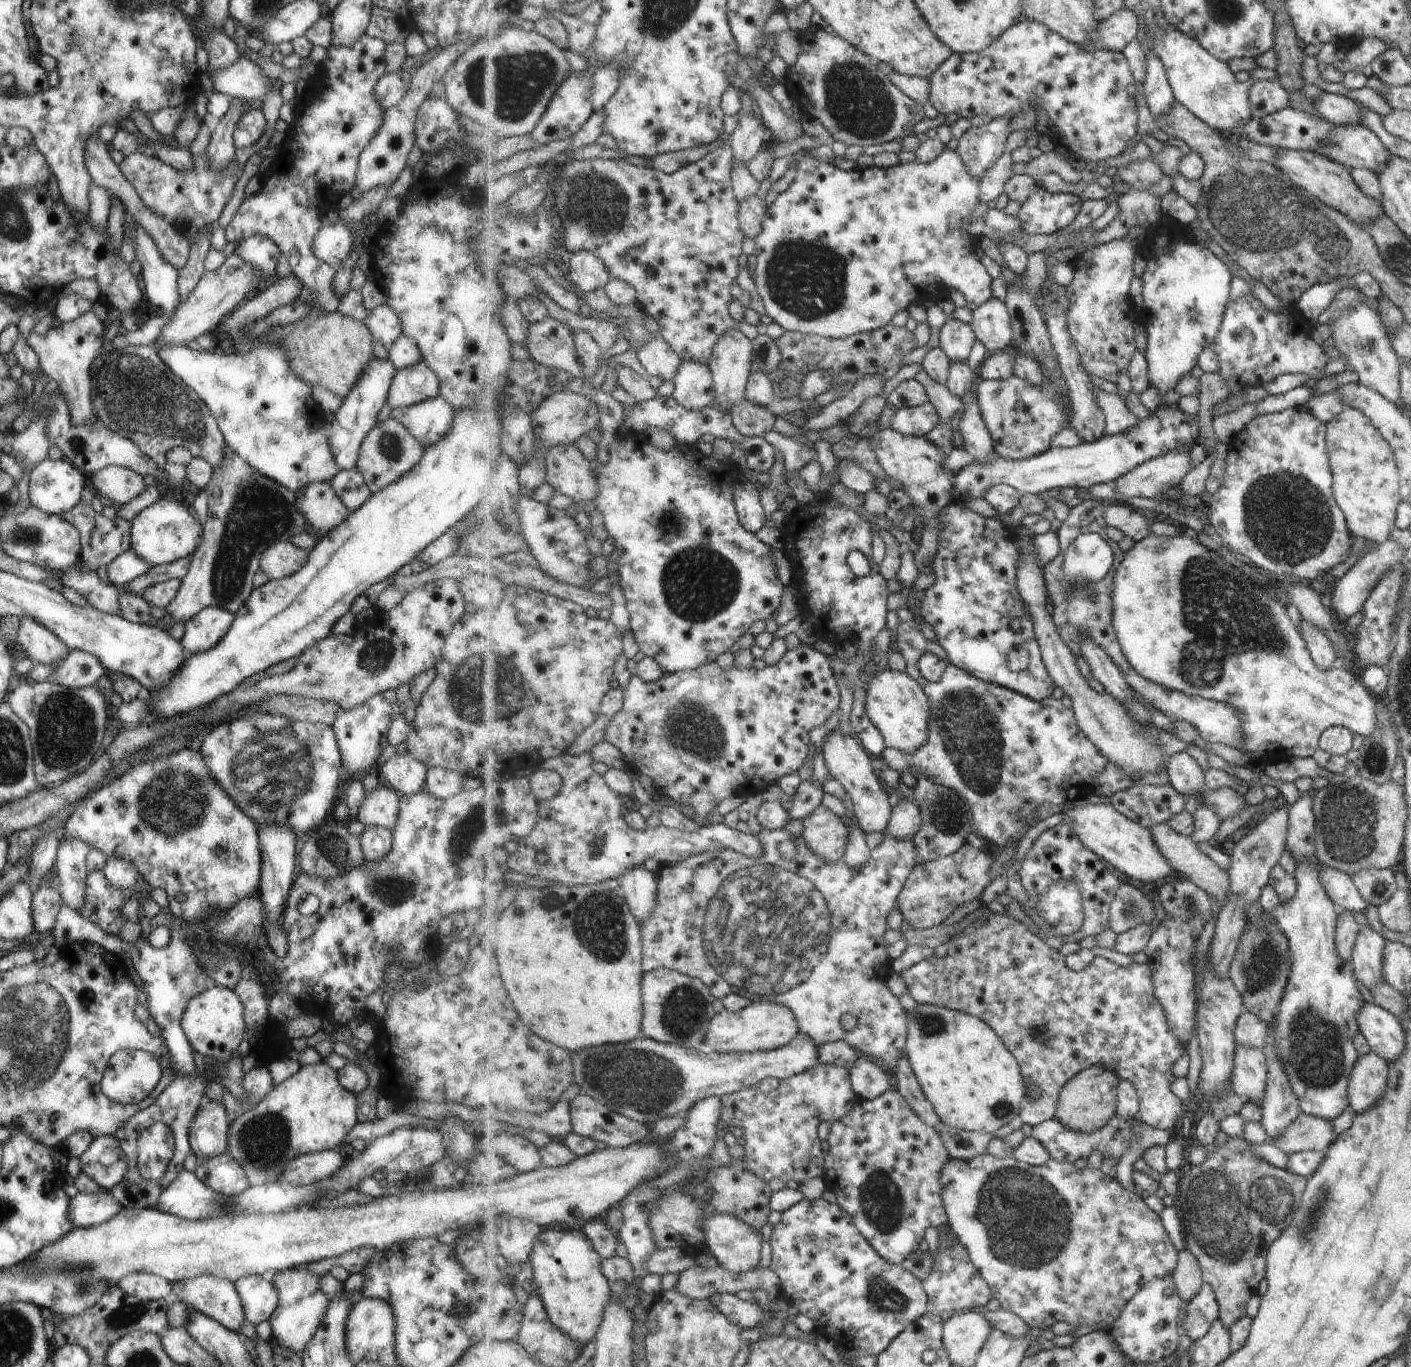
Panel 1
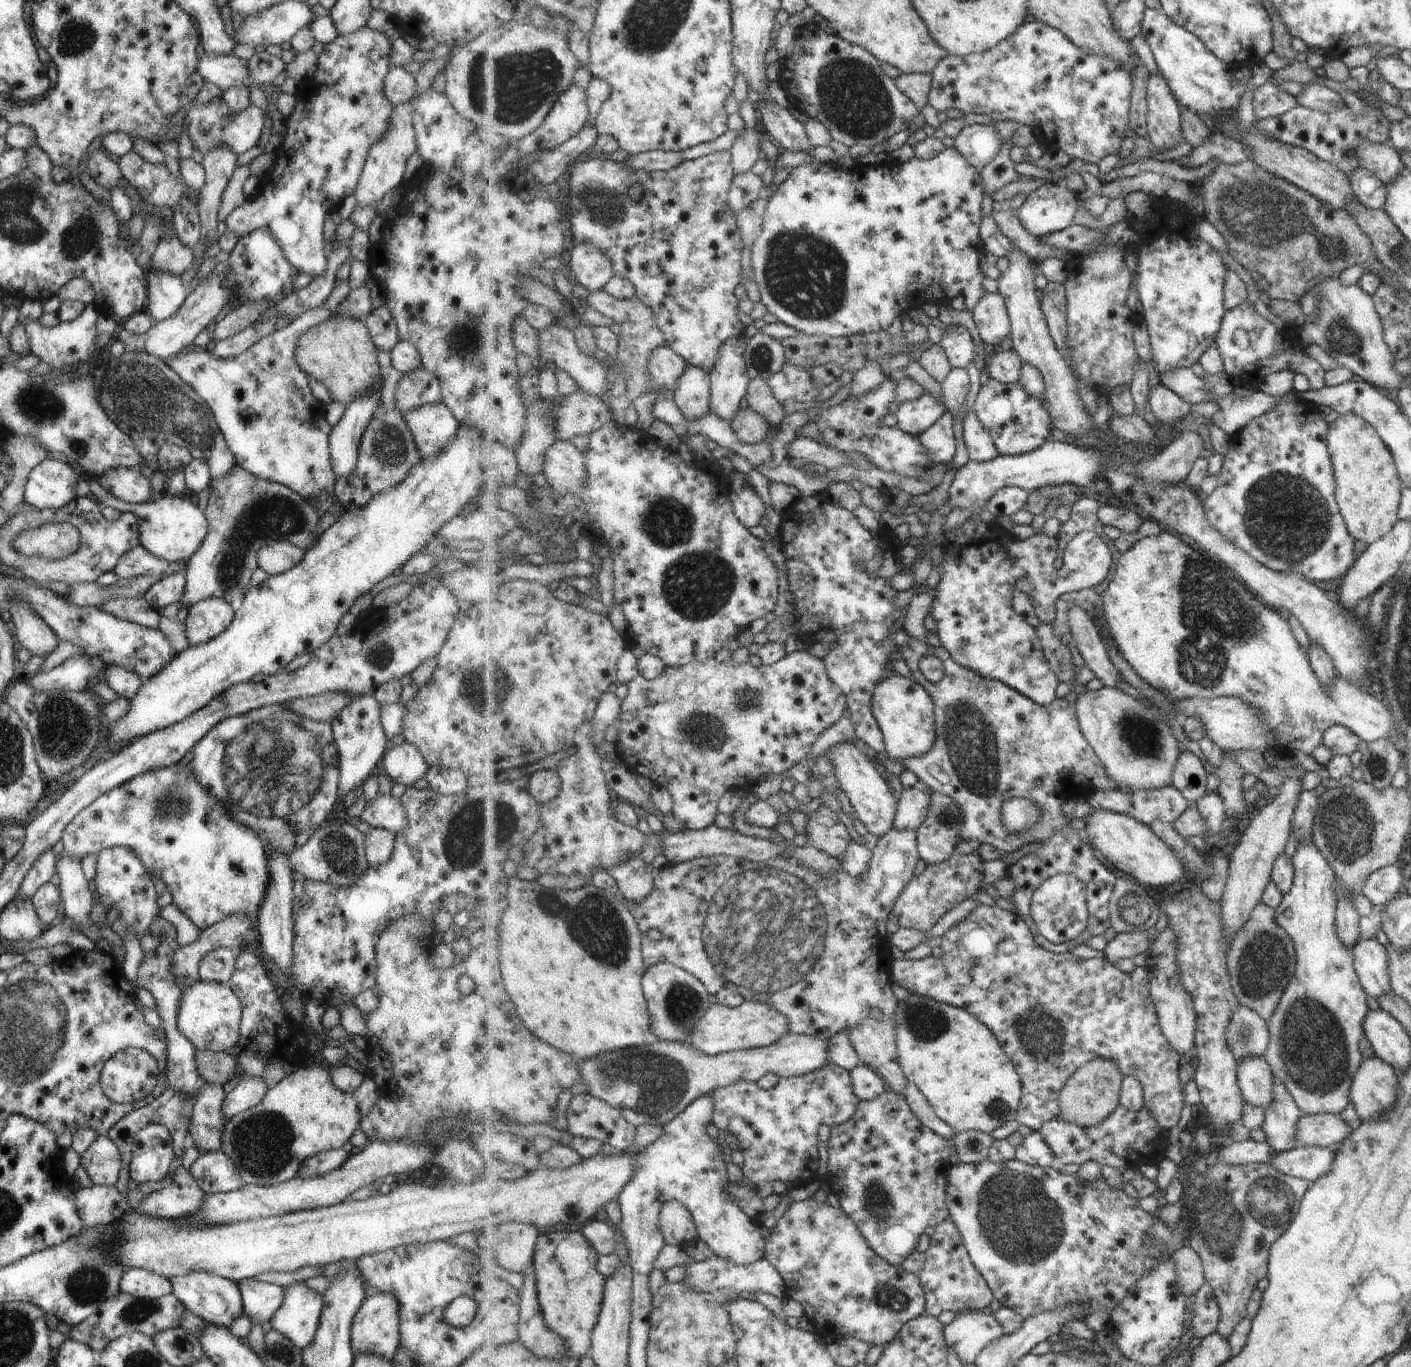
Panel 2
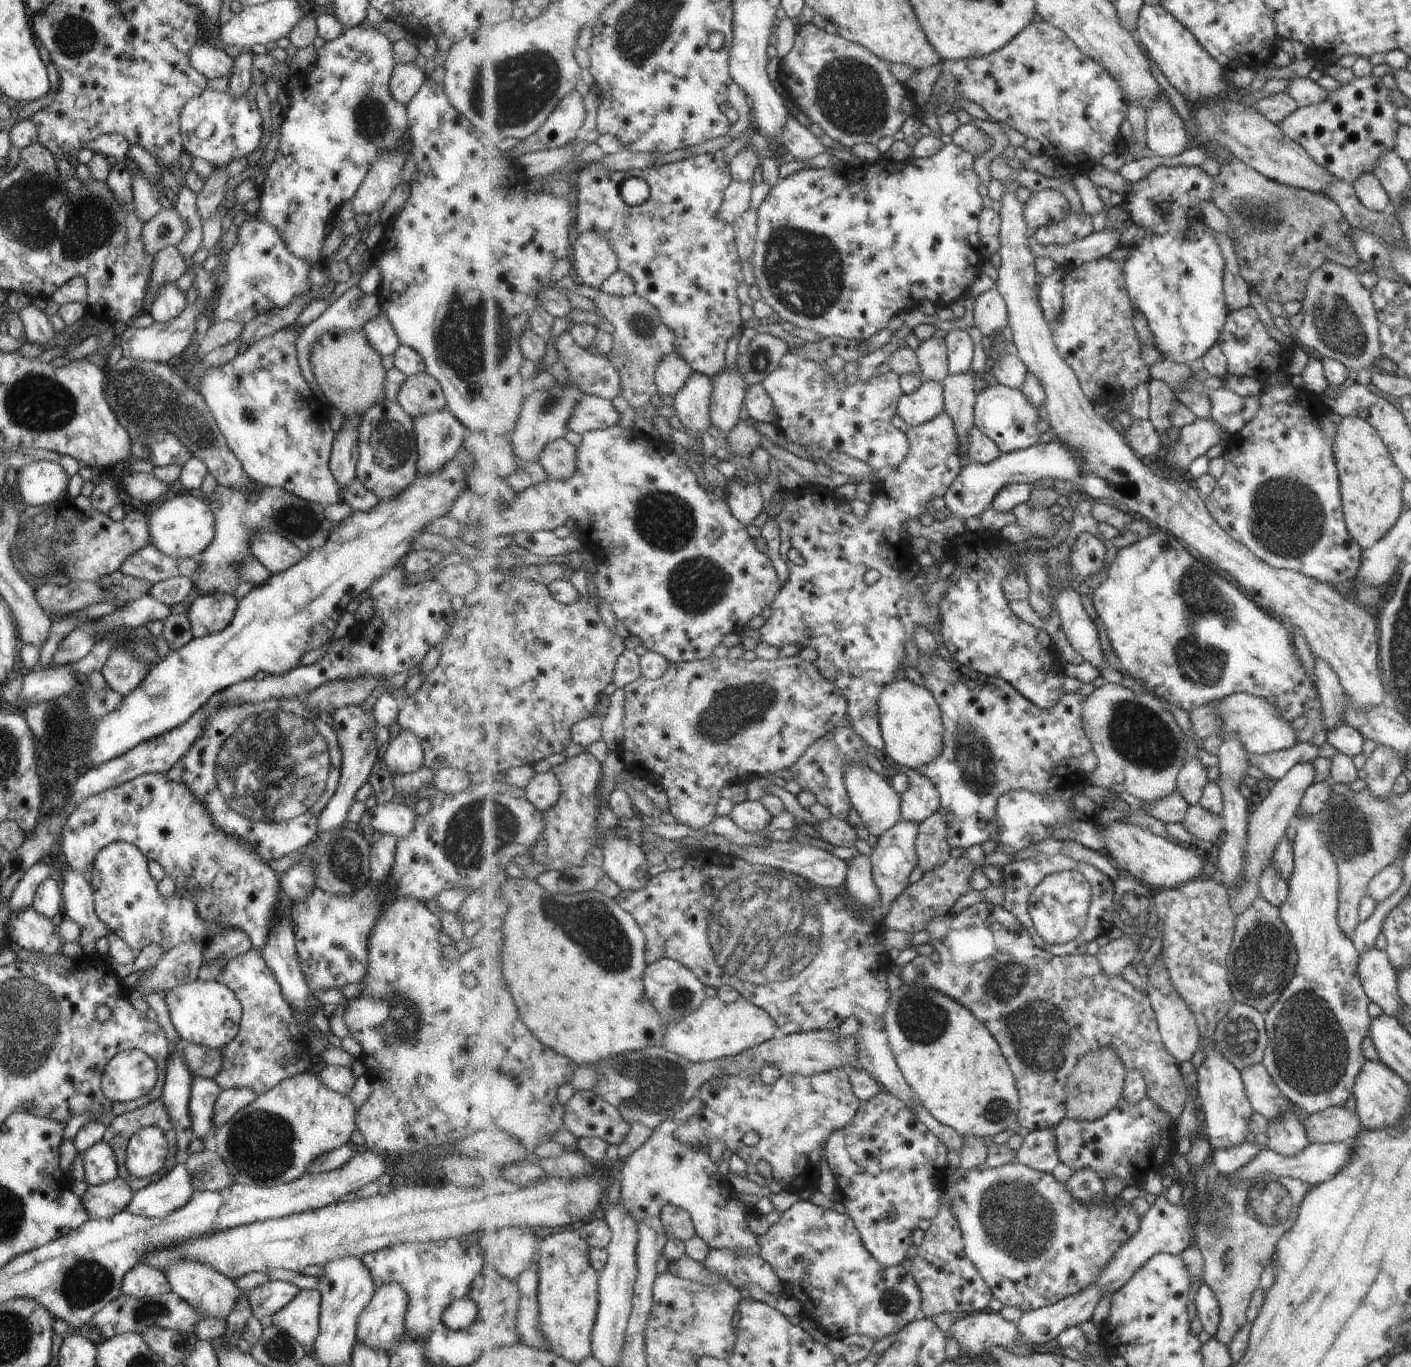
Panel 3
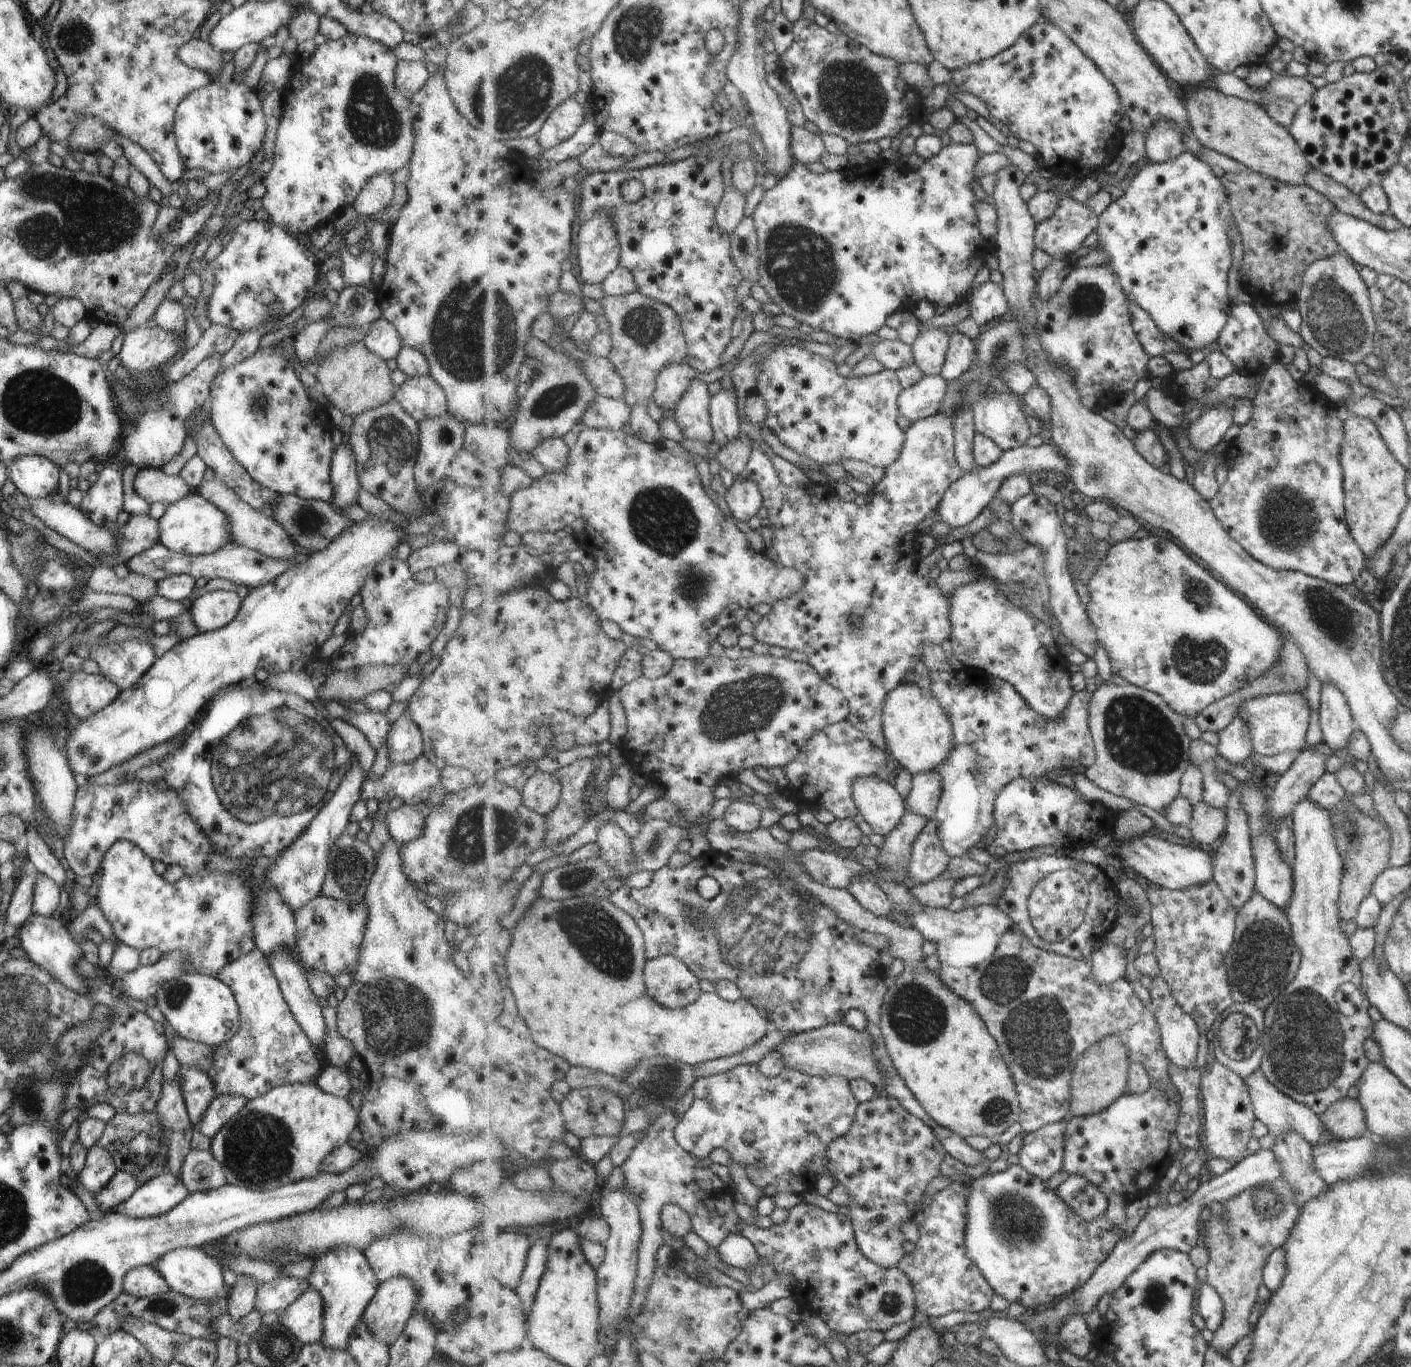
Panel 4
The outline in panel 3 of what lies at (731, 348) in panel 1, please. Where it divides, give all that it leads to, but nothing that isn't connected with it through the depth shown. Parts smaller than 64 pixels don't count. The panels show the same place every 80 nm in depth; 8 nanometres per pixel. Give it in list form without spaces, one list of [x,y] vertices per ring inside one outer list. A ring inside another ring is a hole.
[[[737,364],[713,376],[712,383],[714,386],[710,406],[712,424],[727,434],[735,428],[741,418],[748,384],[737,370]]]

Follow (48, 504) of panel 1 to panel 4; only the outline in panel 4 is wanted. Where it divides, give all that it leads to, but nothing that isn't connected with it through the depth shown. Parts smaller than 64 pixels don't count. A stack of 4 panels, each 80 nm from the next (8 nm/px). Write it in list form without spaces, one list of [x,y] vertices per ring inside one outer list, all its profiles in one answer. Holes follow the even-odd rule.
[[[24,455],[6,462],[7,479],[28,499],[45,499],[57,489],[57,466],[48,456]]]

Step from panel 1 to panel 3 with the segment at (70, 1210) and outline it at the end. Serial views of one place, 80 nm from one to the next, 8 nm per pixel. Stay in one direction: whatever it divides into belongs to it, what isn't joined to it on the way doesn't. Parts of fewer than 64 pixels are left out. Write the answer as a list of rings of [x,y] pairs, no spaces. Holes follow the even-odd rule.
[[[119,1175],[100,1185],[89,1185],[80,1201],[89,1219],[106,1219],[121,1212],[129,1204],[130,1186]]]

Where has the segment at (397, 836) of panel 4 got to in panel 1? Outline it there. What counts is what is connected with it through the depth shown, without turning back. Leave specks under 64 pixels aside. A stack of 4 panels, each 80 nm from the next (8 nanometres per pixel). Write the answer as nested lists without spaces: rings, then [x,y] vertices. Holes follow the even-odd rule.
[[[381,782],[373,790],[364,793],[354,819],[363,825],[390,828],[397,816],[398,794],[387,784]]]

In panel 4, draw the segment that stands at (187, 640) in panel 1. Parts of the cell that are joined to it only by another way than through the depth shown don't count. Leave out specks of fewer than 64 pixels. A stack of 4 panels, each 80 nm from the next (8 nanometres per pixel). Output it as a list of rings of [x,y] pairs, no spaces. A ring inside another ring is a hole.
[[[210,591],[196,598],[188,610],[199,633],[221,628],[233,620],[241,600],[232,591]]]

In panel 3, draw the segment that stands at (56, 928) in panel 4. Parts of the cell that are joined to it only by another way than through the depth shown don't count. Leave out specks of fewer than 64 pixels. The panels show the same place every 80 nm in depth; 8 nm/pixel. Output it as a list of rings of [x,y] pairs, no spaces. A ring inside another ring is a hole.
[[[32,905],[18,913],[9,913],[5,934],[20,948],[32,950],[44,956],[61,954],[61,940],[55,933],[51,919],[39,914]]]

